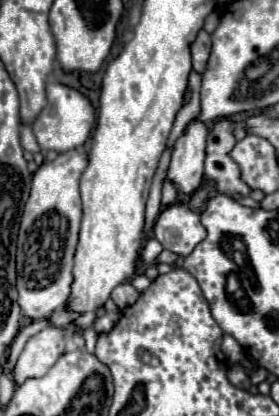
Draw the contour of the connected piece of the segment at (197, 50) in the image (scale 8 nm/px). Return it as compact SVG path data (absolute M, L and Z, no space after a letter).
M205 30L199 32L197 40L191 46L191 56L193 56L193 70L197 74L203 74L203 70L207 68L207 58L211 54L211 38Z

